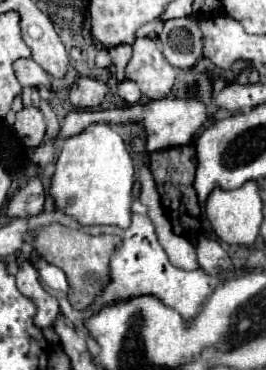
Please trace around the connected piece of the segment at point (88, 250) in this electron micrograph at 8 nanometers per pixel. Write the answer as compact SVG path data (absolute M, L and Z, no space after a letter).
M47 224L39 232L31 232L29 242L33 250L45 258L49 264L61 268L69 282L69 302L73 308L87 308L101 288L109 282L109 258L115 246L121 242L119 236L89 236L85 232L67 228L63 224Z

